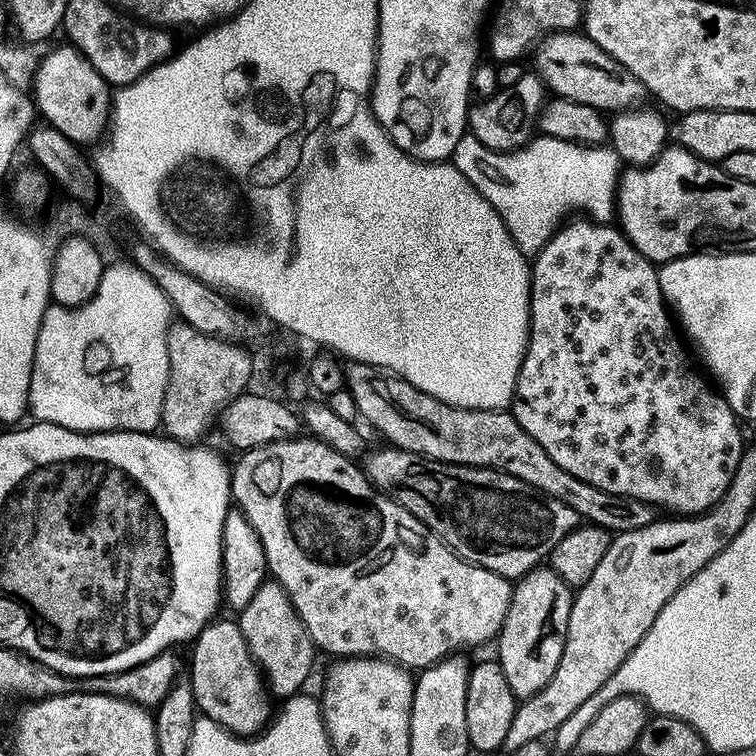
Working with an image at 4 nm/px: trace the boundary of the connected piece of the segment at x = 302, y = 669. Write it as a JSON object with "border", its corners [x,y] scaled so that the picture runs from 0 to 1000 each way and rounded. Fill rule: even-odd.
{"border":[[[351,766],[349,772],[336,780],[336,791],[331,791],[331,796],[316,806],[315,824],[333,872],[344,881],[356,917],[369,923],[396,917],[413,889],[421,858],[405,828],[394,817],[376,776],[365,767]]]}

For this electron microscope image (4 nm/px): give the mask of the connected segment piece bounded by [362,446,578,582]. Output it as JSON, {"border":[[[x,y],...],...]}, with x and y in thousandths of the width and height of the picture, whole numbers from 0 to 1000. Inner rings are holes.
{"border":[[[508,590],[499,598],[488,597],[480,604],[479,618],[487,636],[503,649],[532,668],[553,690],[558,690],[574,708],[581,709],[604,735],[638,749],[653,759],[683,770],[716,745],[743,717],[743,712],[765,696],[762,677],[706,643],[659,620],[627,615],[587,614],[566,603],[538,598],[520,590]]]}

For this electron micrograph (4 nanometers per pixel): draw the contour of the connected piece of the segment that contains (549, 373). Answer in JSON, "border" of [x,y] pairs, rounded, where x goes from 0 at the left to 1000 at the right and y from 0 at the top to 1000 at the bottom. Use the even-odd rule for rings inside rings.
{"border":[[[757,288],[741,298],[728,315],[728,320],[722,320],[720,329],[702,345],[701,364],[704,393],[698,411],[698,460],[693,466],[690,484],[685,489],[683,520],[677,522],[675,536],[676,548],[687,563],[690,563],[690,567],[722,595],[722,601],[743,622],[749,622],[750,627],[757,627],[770,638],[778,638],[780,643],[794,644],[807,653],[848,660],[849,664],[869,673],[878,667],[898,665],[930,665],[935,672],[946,671],[960,653],[971,622],[979,610],[981,586],[979,587],[978,563],[980,562],[968,545],[968,538],[958,530],[956,522],[943,509],[942,515],[915,488],[915,476],[905,462],[906,451],[886,417],[886,409],[873,382],[873,361],[869,351],[854,343],[827,315],[819,300],[804,294]]]}

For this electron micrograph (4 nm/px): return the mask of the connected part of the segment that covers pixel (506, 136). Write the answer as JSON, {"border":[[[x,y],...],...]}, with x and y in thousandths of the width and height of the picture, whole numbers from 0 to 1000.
{"border":[[[694,98],[679,112],[663,115],[652,127],[630,136],[626,136],[619,146],[618,173],[627,183],[632,183],[638,193],[648,198],[677,201],[681,196],[693,194],[700,185],[705,184],[706,165],[710,163],[714,144],[722,136],[720,107],[708,98]]]}

